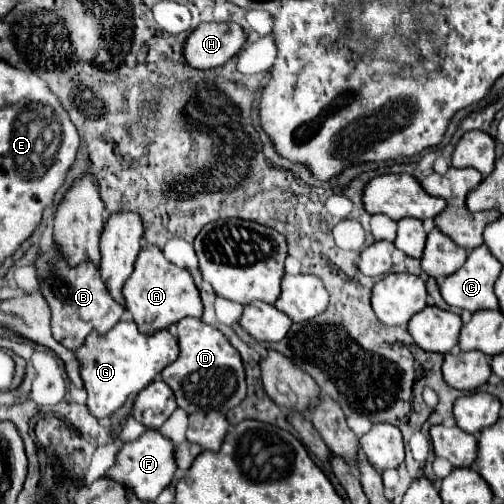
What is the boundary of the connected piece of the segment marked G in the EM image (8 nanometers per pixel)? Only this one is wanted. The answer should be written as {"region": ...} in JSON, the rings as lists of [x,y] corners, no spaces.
{"region":[[[121,320],[105,336],[93,332],[87,342],[79,350],[75,350],[75,354],[81,362],[81,378],[89,394],[89,414],[93,414],[95,418],[109,418],[115,410],[123,406],[123,402],[131,394],[137,394],[141,388],[151,384],[165,366],[175,362],[175,358],[179,356],[179,344],[177,338],[171,336],[167,330],[141,334],[135,322]]]}

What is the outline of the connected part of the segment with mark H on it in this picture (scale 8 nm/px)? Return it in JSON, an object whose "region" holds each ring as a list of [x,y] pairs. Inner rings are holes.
{"region":[[[235,22],[199,24],[183,44],[183,58],[191,68],[217,68],[231,60],[245,40],[247,34]]]}

